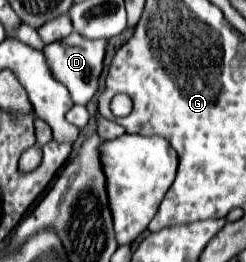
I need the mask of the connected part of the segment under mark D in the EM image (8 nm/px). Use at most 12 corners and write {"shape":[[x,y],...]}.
{"shape":[[79,32],[43,48],[75,104],[99,90],[107,40]]}

